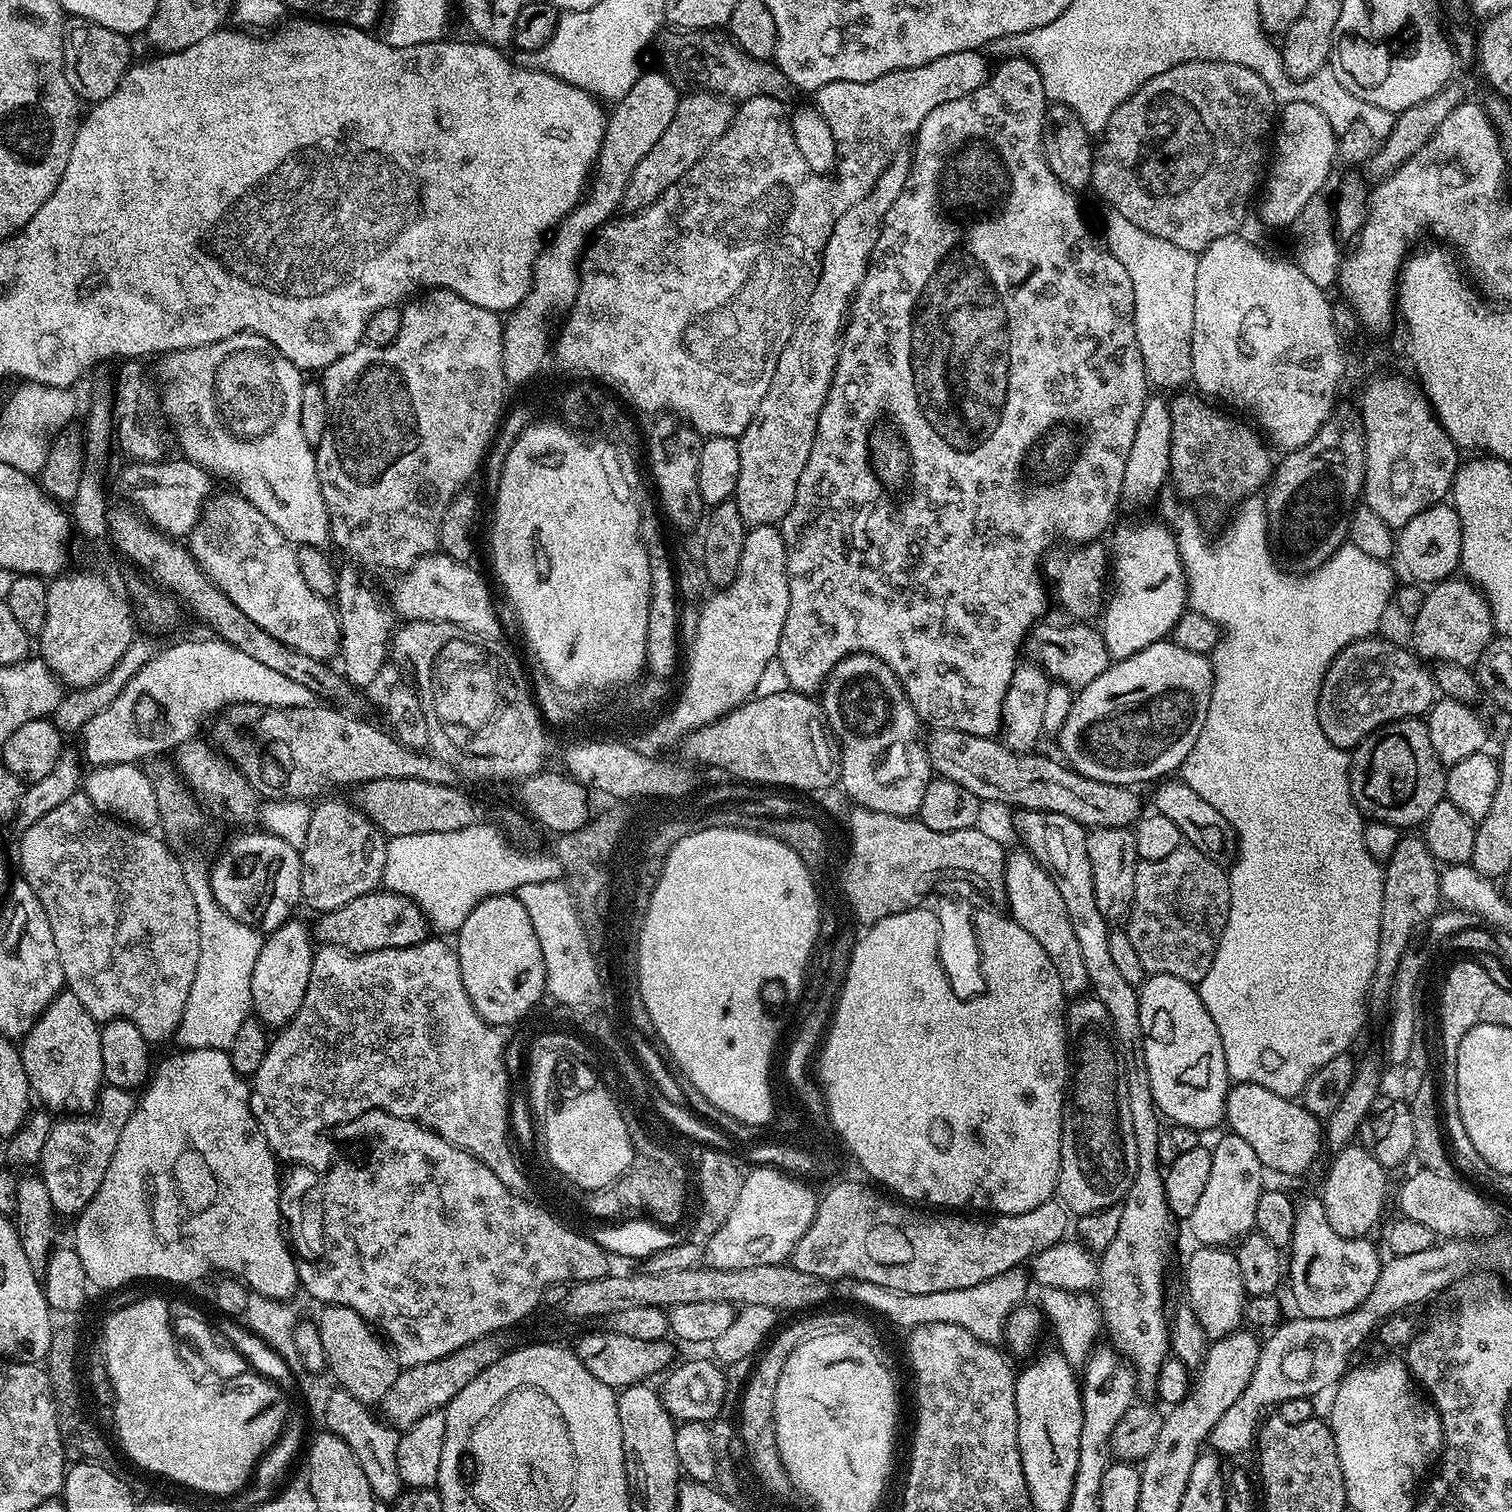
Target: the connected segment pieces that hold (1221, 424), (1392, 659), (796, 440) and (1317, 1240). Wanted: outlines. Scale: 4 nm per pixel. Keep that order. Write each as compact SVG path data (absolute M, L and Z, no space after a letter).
M1180 396L1177 400L1173 399L1170 404L1171 483L1176 483L1177 490L1185 496L1181 497L1188 502L1221 500L1224 504L1232 504L1231 506L1239 505L1241 500L1257 495L1269 483L1274 471L1274 459L1272 460L1271 454L1268 453L1269 445L1251 423L1227 411L1219 412L1218 409L1208 405L1211 403L1207 399L1196 396Z
M1376 639L1355 640L1354 643L1347 644L1330 662L1318 694L1316 709L1322 734L1326 734L1326 738L1330 738L1334 746L1345 750L1355 748L1371 732L1375 732L1391 720L1423 717L1438 699L1438 689L1433 673L1429 669L1427 672L1424 669L1427 667L1407 647L1399 648L1388 640Z
M900 154L890 161L874 183L874 188L860 202L855 202L846 214L842 214L834 230L830 230L830 238L820 257L820 273L814 294L810 294L810 302L804 307L794 334L790 334L790 342L786 342L778 358L778 366L774 366L774 378L770 378L766 398L758 402L758 410L754 418L750 418L750 426L746 426L738 438L738 486L734 499L748 527L777 525L793 505L798 478L802 478L806 458L810 458L810 450L814 446L818 414L822 414L826 394L832 385L852 299L868 272L886 214L890 206L898 202L898 194L902 194L912 169L912 160L904 156Z
M1317 1195L1296 1204L1292 1260L1290 1256L1286 1264L1286 1280L1292 1283L1292 1300L1300 1316L1338 1318L1363 1306L1382 1267L1382 1256L1370 1241L1337 1234L1326 1218L1323 1199Z

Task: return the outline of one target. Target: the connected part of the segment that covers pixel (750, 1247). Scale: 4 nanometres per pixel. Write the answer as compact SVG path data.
M756 1166L751 1170L753 1172L749 1171L743 1179L744 1185L741 1193L738 1194L738 1203L730 1212L730 1218L726 1218L726 1222L722 1222L720 1229L706 1241L702 1260L709 1268L721 1268L733 1272L736 1268L783 1264L798 1246L802 1234L806 1234L806 1230L810 1230L810 1222L814 1222L818 1192L807 1184L807 1179L801 1178L799 1175L792 1175L778 1167Z

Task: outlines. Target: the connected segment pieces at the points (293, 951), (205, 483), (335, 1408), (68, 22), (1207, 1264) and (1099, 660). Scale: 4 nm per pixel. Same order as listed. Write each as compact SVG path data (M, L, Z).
M299 918L287 920L264 936L264 945L258 950L258 962L254 962L254 975L250 978L250 994L255 1019L265 1028L279 1030L298 1014L298 1006L302 1006L302 998L306 998L313 955L313 933Z
M183 458L177 460L178 462L164 460L151 464L129 463L120 476L120 484L128 495L127 503L148 523L167 536L184 538L200 523L200 517L213 495L214 482L211 473L200 465Z
M343 1390L328 1392L328 1401L322 1413L327 1431L341 1436L354 1450L354 1458L358 1458L358 1466L362 1466L362 1474L366 1474L366 1482L370 1482L370 1490L377 1501L391 1502L405 1491L402 1474L398 1474L398 1442L400 1432L393 1428L387 1420L381 1418L369 1405L358 1402L354 1394Z
M81 16L65 19L64 73L66 82L70 82L74 94L81 101L105 100L114 94L134 60L132 48L128 44L131 44L129 37L106 26L98 26L98 22L90 22Z
M1203 1246L1195 1250L1197 1252L1189 1258L1188 1265L1184 1268L1184 1284L1188 1287L1186 1302L1198 1318L1209 1341L1214 1341L1237 1331L1245 1323L1246 1293L1242 1286L1242 1274L1238 1270L1235 1251Z
M1041 622L1028 633L1026 652L1039 667L1048 673L1057 684L1064 684L1070 689L1079 690L1090 686L1098 674L1105 672L1114 662L1106 650L1106 638L1099 627L1091 628L1088 622L1073 623L1073 628L1059 628L1056 624Z

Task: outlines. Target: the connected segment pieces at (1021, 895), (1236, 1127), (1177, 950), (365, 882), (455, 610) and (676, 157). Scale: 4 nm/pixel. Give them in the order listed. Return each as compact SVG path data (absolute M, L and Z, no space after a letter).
M1026 850L1009 851L1004 862L1004 892L1008 896L1008 908L1013 920L1022 926L1035 940L1042 950L1046 950L1046 958L1054 965L1058 974L1058 982L1062 982L1065 997L1080 998L1089 991L1086 965L1082 959L1082 949L1078 947L1078 938L1074 934L1074 926L1070 926L1070 914L1066 914L1066 902L1062 902L1062 894L1058 894L1058 886L1050 878L1050 874Z
M1233 1083L1224 1103L1224 1120L1232 1127L1229 1128L1231 1135L1242 1138L1249 1144L1269 1173L1281 1172L1284 1176L1300 1176L1319 1158L1320 1152L1322 1153L1322 1124L1317 1116L1310 1114L1310 1110L1306 1110L1303 1103L1274 1094L1266 1090L1266 1086Z
M1182 842L1167 858L1158 858L1158 862L1140 860L1134 874L1134 902L1132 912L1126 921L1126 931L1134 951L1142 961L1145 973L1157 976L1170 974L1182 978L1187 984L1199 985L1214 962L1222 930L1230 914L1230 886L1228 873L1219 864L1215 864L1206 854L1202 854L1193 844Z
M344 800L319 801L320 805L312 808L310 830L306 830L306 843L299 849L300 853L300 898L309 904L316 914L334 911L338 907L352 902L356 898L375 892L381 887L386 866L386 846L388 840L380 827L369 818L359 807L347 804Z
M443 554L422 557L411 570L405 571L401 575L404 577L393 586L392 600L390 599L393 613L404 622L450 622L485 638L499 637L496 635L500 632L500 620L496 617L492 596L488 593L483 578L468 567L472 566Z
M692 90L689 94L681 95L678 102L678 110L674 110L674 119L670 126L666 126L666 134L654 142L650 154L634 166L632 177L627 186L624 187L623 211L635 214L648 208L665 192L671 184L678 182L726 134L726 130L732 125L734 119L734 104L727 96L720 96L717 92L705 92L703 90Z

